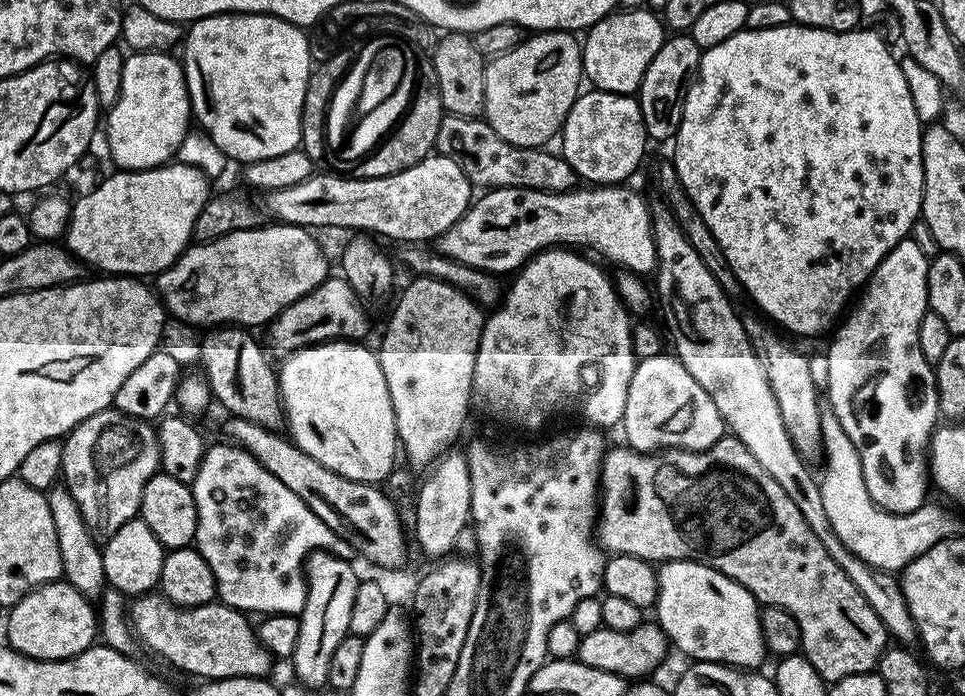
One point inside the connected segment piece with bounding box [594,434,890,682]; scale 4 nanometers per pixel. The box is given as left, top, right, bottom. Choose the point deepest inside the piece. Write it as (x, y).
(718, 507)

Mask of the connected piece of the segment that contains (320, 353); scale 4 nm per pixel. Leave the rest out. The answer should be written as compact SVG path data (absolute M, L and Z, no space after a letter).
M341 338L287 353L278 364L280 398L292 443L334 474L379 485L397 467L396 415L380 357L366 345Z

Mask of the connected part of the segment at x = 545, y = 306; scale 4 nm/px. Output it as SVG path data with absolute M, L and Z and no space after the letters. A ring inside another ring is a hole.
M553 246L537 252L523 268L515 273L512 285L508 288L508 293L503 293L502 303L495 309L493 316L489 315L484 321L484 329L480 335L480 345L478 354L474 362L474 378L472 379L472 395L477 405L484 407L484 412L488 416L493 416L496 420L501 420L508 428L525 428L532 432L535 428L540 428L548 420L551 412L560 412L563 408L573 408L576 412L581 412L585 416L589 425L600 430L608 430L611 424L619 425L624 418L626 410L626 394L630 390L630 378L634 374L638 357L632 348L632 326L633 317L630 315L624 303L620 301L620 296L616 293L616 285L611 275L607 276L596 264L591 264L579 251L568 246Z

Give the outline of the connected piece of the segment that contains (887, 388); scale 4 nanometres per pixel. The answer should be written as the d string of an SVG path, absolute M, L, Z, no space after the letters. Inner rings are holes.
M905 238L897 242L872 271L863 289L864 297L863 292L859 297L860 305L856 309L853 307L847 313L848 321L835 329L836 341L828 348L826 399L838 422L842 422L842 430L850 434L850 442L858 446L858 458L862 458L862 478L866 478L870 498L879 508L898 514L910 514L929 499L930 476L926 471L926 457L930 452L932 433L938 424L938 412L934 407L936 374L933 365L926 362L922 346L918 346L918 326L925 312L929 311L929 263L930 260L913 239Z

